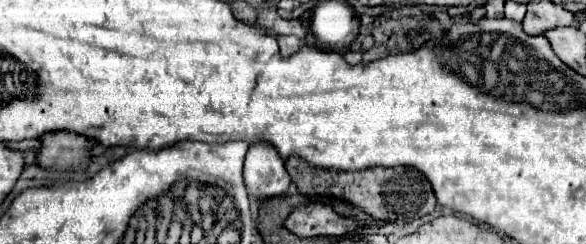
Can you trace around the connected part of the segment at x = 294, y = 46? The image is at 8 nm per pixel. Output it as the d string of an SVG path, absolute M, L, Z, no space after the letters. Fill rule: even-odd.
M268 30L268 34L272 34L275 36L279 43L280 53L283 58L288 58L290 54L294 54L294 52L298 52L302 46L304 46L304 42L302 40L298 40L297 37L293 36L283 36L277 35L274 30Z

